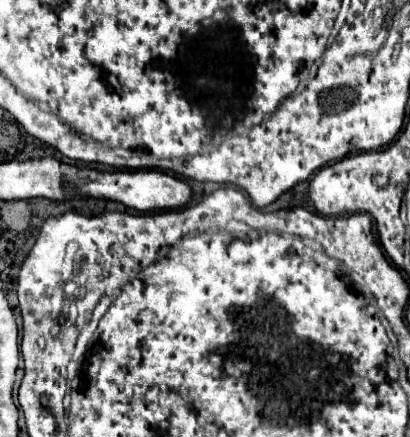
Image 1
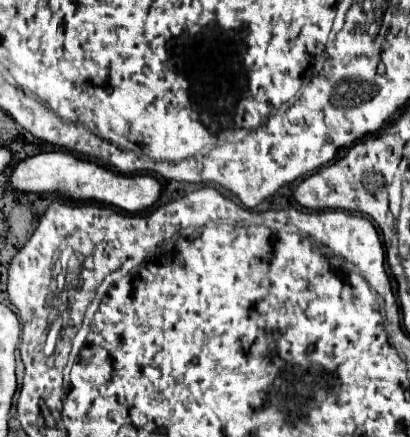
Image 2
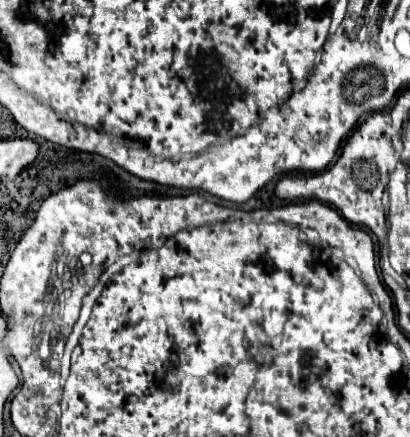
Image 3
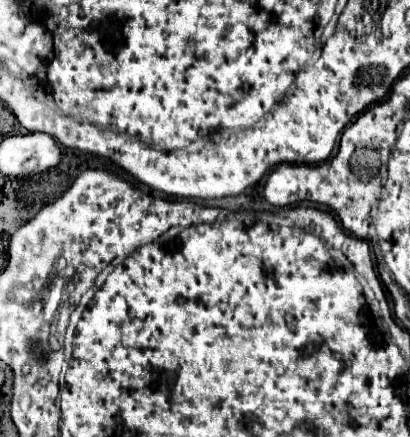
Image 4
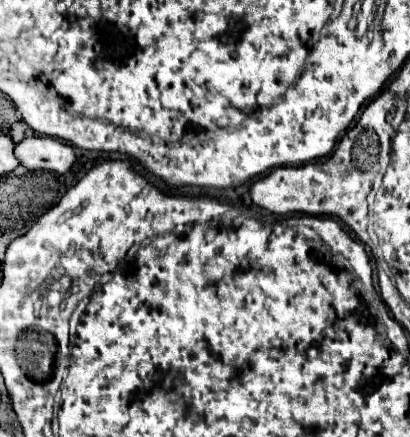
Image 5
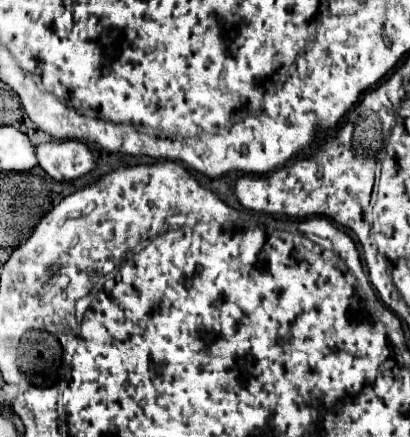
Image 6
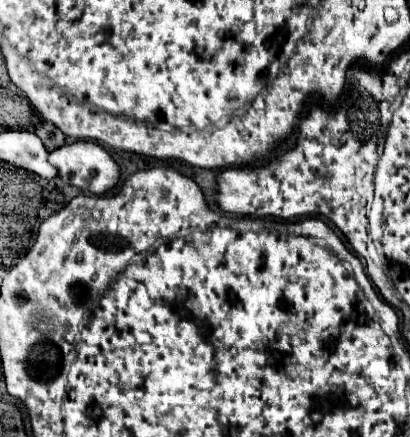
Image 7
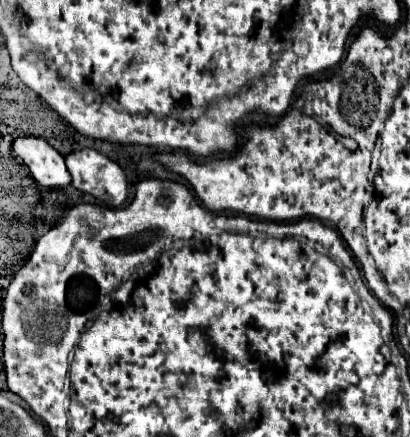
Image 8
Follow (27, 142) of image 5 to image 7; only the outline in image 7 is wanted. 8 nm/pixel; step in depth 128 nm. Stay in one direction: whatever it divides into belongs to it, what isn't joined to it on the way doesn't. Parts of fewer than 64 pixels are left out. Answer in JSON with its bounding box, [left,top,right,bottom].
[48,140,120,194]

